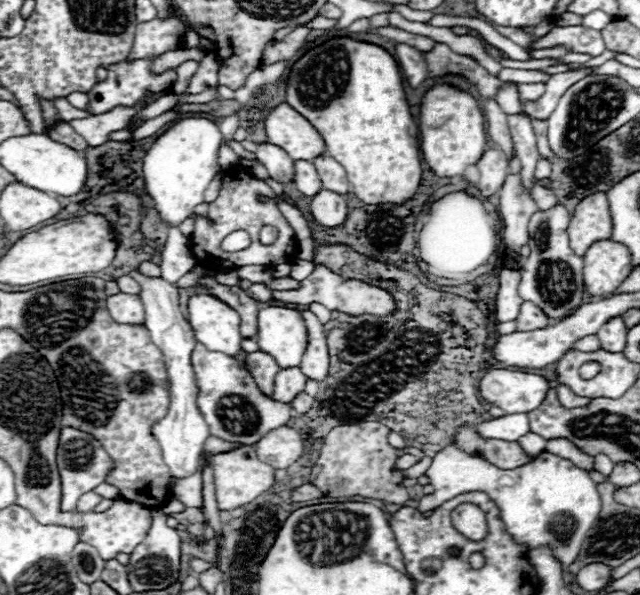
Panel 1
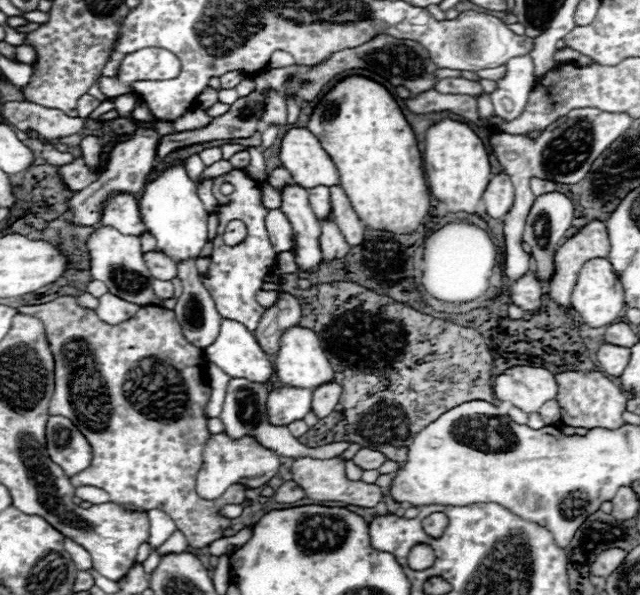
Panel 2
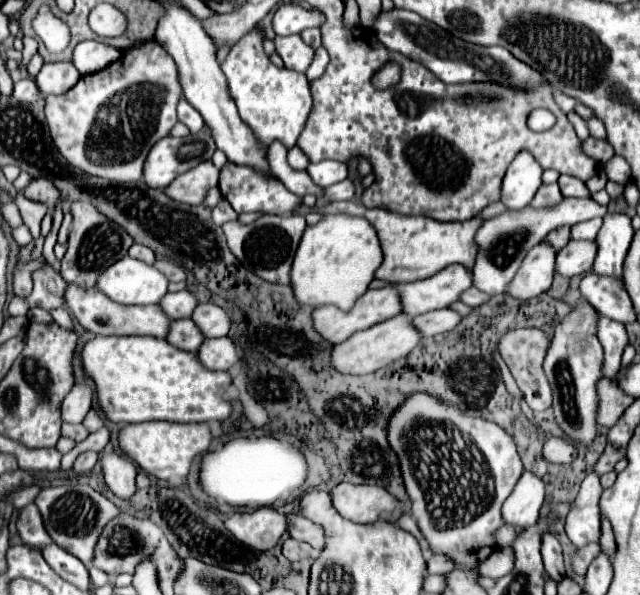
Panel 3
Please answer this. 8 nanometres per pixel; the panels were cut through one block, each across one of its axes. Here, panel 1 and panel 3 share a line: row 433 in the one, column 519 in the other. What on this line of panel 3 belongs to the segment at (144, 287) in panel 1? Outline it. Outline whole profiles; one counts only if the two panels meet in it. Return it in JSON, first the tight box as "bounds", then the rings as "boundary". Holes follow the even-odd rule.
{"bounds":[500,150,542,210],"boundary":[[[522,150],[522,154],[518,154],[508,166],[508,172],[502,182],[500,202],[510,210],[520,210],[522,206],[532,202],[540,184],[542,168],[530,152]]]}

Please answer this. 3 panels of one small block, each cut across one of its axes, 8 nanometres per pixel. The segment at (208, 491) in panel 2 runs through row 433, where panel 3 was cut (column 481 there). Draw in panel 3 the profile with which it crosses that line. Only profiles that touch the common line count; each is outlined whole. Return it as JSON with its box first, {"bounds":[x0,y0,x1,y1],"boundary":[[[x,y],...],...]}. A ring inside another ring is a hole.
{"bounds":[295,201,482,282],"boundary":[[[343,201],[333,202],[322,208],[309,208],[303,203],[296,208],[295,213],[306,215],[308,212],[319,214],[346,214],[363,216],[370,220],[370,224],[380,234],[380,244],[384,250],[384,262],[376,270],[374,278],[384,282],[414,282],[424,280],[428,276],[434,276],[438,270],[450,266],[450,264],[466,264],[472,268],[474,264],[474,230],[482,224],[482,220],[472,218],[466,222],[438,222],[428,216],[408,216],[398,212],[388,212],[382,208],[368,210],[360,202]]]}

